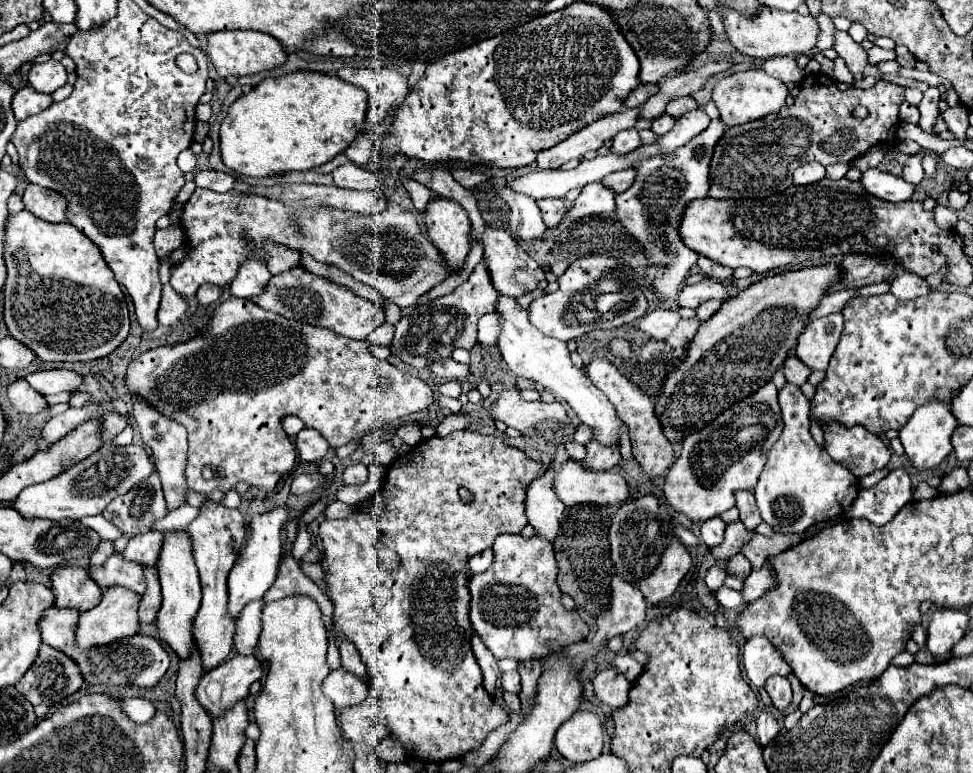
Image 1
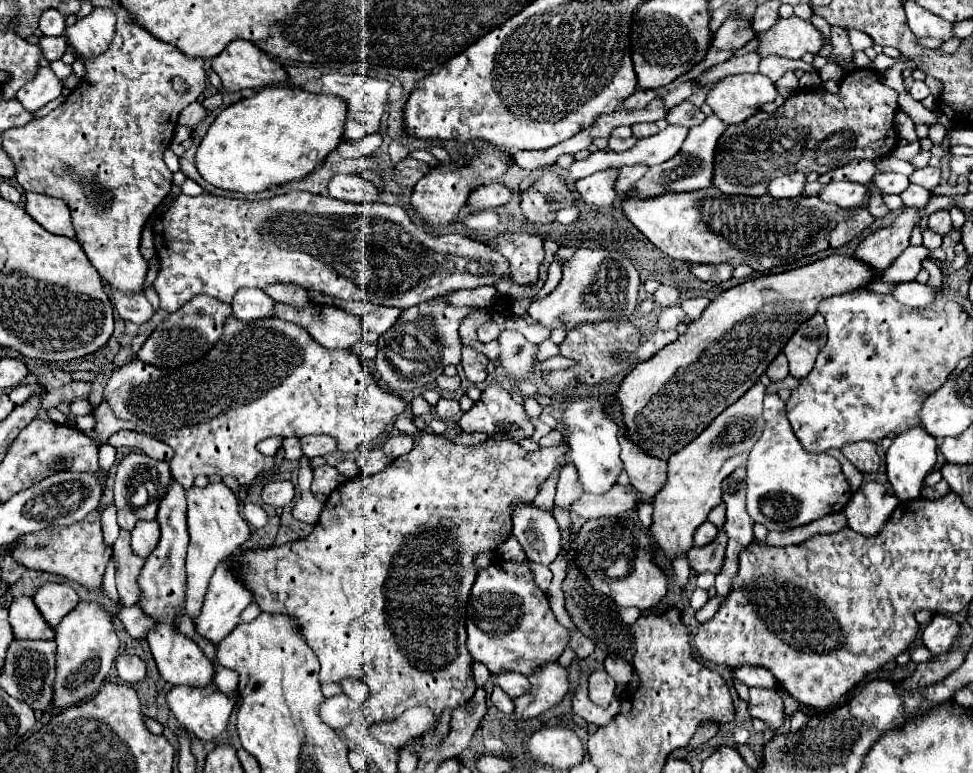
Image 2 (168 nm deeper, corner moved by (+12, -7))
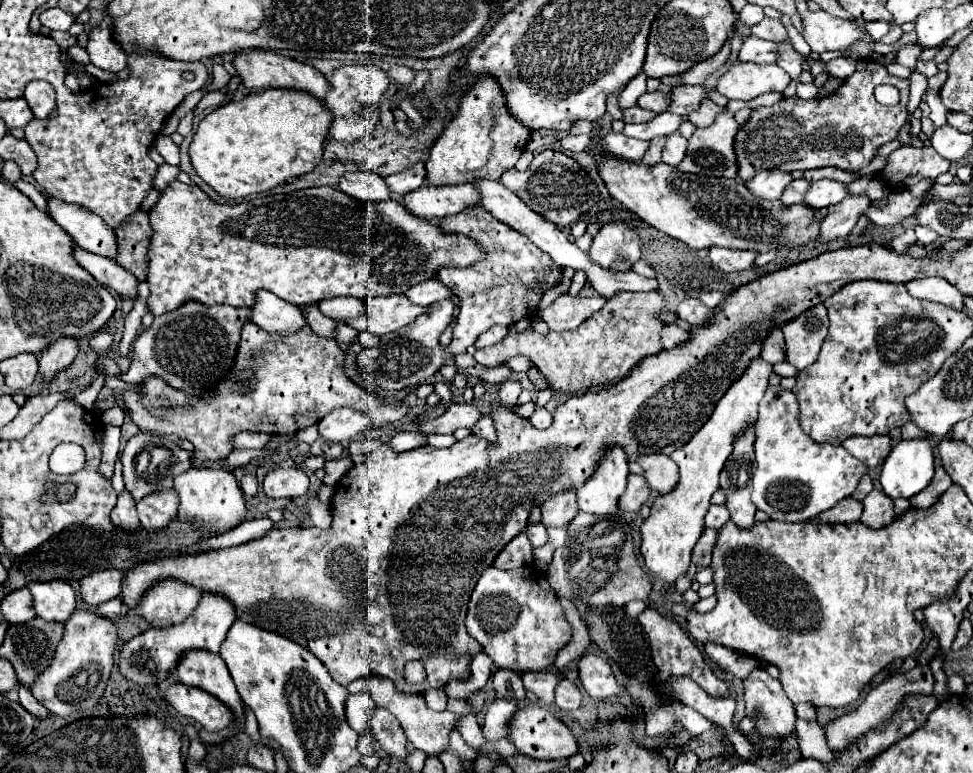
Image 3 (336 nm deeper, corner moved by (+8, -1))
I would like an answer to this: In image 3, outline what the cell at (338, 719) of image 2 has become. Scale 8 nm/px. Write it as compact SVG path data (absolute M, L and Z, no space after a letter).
M367 692L353 694L347 698L347 722L357 734L369 734L369 712L375 708L373 698Z

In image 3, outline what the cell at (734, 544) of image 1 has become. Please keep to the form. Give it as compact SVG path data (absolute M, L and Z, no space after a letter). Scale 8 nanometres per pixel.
M705 528L701 538L697 540L697 544L693 548L693 564L697 568L705 568L705 566L711 564L711 552L713 552L715 540L717 540L717 530Z

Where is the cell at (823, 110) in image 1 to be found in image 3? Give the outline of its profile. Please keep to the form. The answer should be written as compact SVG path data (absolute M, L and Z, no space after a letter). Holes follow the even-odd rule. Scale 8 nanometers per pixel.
M859 60L857 70L843 80L843 86L821 100L807 102L801 98L783 98L769 108L757 108L735 140L739 180L747 182L757 172L773 168L793 172L835 166L845 172L857 172L873 160L879 146L899 136L909 120L907 100L907 78L891 76L885 66L875 60ZM879 84L895 84L901 90L901 102L897 106L879 104L873 96Z

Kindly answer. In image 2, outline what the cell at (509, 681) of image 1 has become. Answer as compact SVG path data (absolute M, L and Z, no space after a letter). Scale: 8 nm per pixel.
M501 672L495 676L495 684L509 697L515 699L529 690L529 682L523 674L515 672Z

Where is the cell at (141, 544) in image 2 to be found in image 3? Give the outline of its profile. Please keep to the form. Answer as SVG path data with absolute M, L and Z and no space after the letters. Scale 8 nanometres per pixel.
M175 488L159 490L153 492L151 496L145 496L143 500L137 502L137 514L141 526L151 532L165 528L167 520L171 520L171 516L177 516L177 506L179 506L179 496Z

